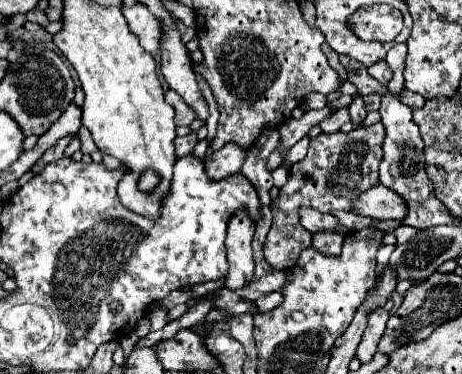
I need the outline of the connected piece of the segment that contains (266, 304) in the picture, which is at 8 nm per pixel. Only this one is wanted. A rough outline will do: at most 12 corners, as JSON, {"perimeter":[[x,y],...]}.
{"perimeter":[[270,294],[258,298],[254,304],[258,312],[270,312],[282,302],[282,294]]}

